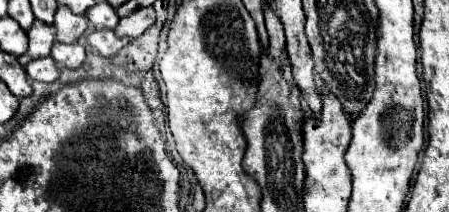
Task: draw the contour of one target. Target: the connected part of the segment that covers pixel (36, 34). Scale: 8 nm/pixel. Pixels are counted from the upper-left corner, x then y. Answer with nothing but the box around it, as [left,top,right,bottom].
[19,21,55,67]

